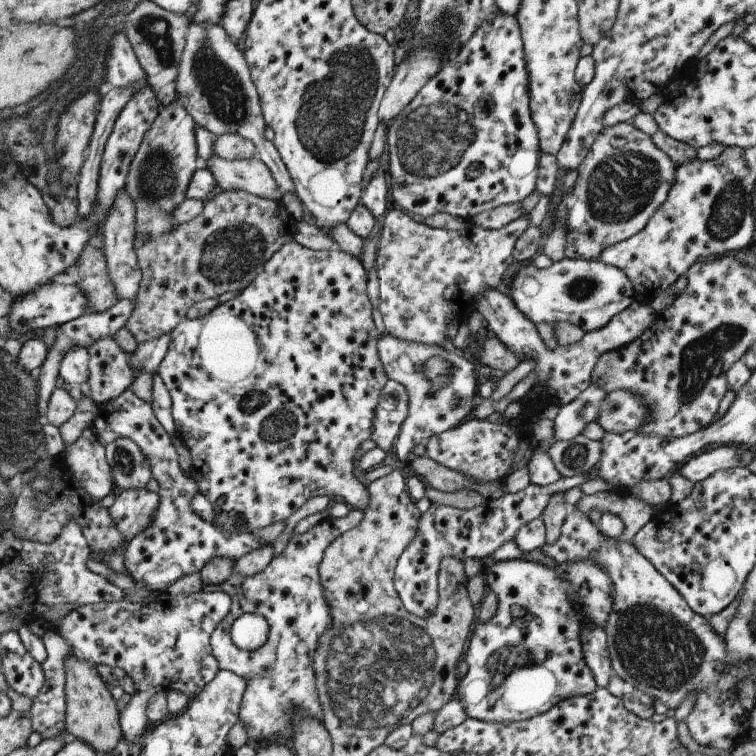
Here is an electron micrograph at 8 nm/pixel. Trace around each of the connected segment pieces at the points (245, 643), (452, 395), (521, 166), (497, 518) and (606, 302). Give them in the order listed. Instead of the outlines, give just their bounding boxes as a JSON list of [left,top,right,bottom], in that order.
[[229,611,268,650],[376,332,478,464],[385,11,541,221],[393,471,593,620],[509,257,634,333]]

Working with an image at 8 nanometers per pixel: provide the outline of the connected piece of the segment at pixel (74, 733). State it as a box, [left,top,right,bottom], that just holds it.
[65,655,122,754]

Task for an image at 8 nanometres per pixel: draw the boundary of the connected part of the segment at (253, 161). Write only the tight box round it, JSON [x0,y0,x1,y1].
[204,156,282,200]

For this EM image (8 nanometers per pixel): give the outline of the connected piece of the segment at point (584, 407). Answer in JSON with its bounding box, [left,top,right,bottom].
[553,383,605,443]

